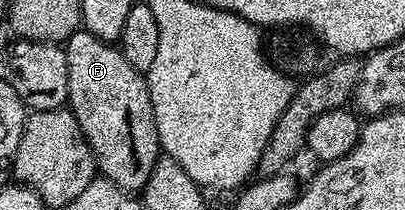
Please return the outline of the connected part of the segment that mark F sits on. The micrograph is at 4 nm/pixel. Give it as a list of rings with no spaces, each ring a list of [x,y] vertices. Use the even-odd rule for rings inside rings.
[[[79,29],[72,34],[67,41],[63,43],[63,49],[67,56],[67,80],[69,81],[69,100],[67,103],[68,109],[72,110],[75,120],[79,124],[79,128],[83,128],[83,136],[87,140],[87,144],[93,150],[93,155],[97,161],[98,171],[109,181],[114,182],[117,187],[126,192],[141,192],[144,191],[147,180],[151,176],[151,172],[155,168],[157,159],[162,157],[163,151],[161,148],[161,141],[157,135],[155,128],[155,116],[151,108],[151,96],[149,95],[149,83],[146,75],[142,71],[131,68],[131,64],[127,64],[127,60],[121,54],[120,49],[116,45],[104,42],[96,38],[87,29]]]

